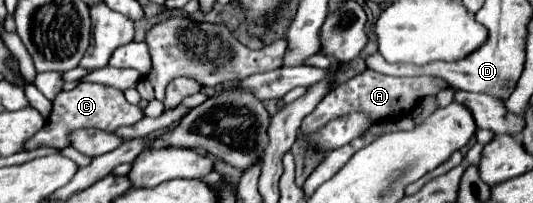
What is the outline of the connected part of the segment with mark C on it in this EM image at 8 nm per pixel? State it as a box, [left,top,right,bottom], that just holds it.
[24,83,141,149]

